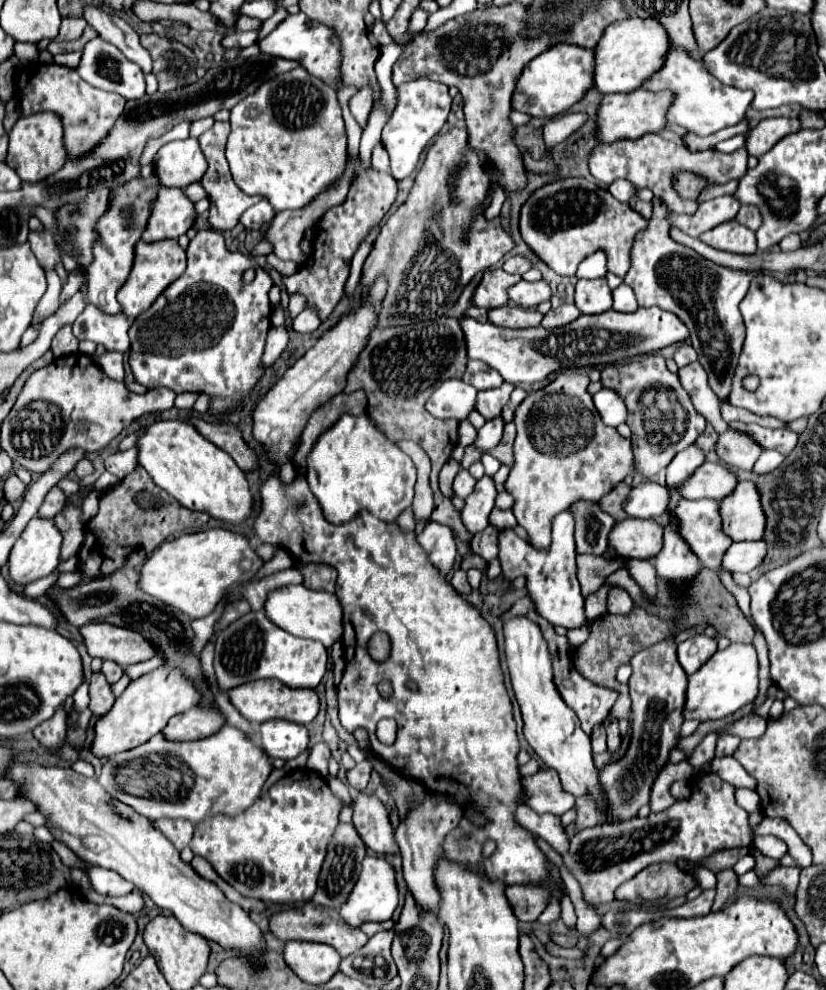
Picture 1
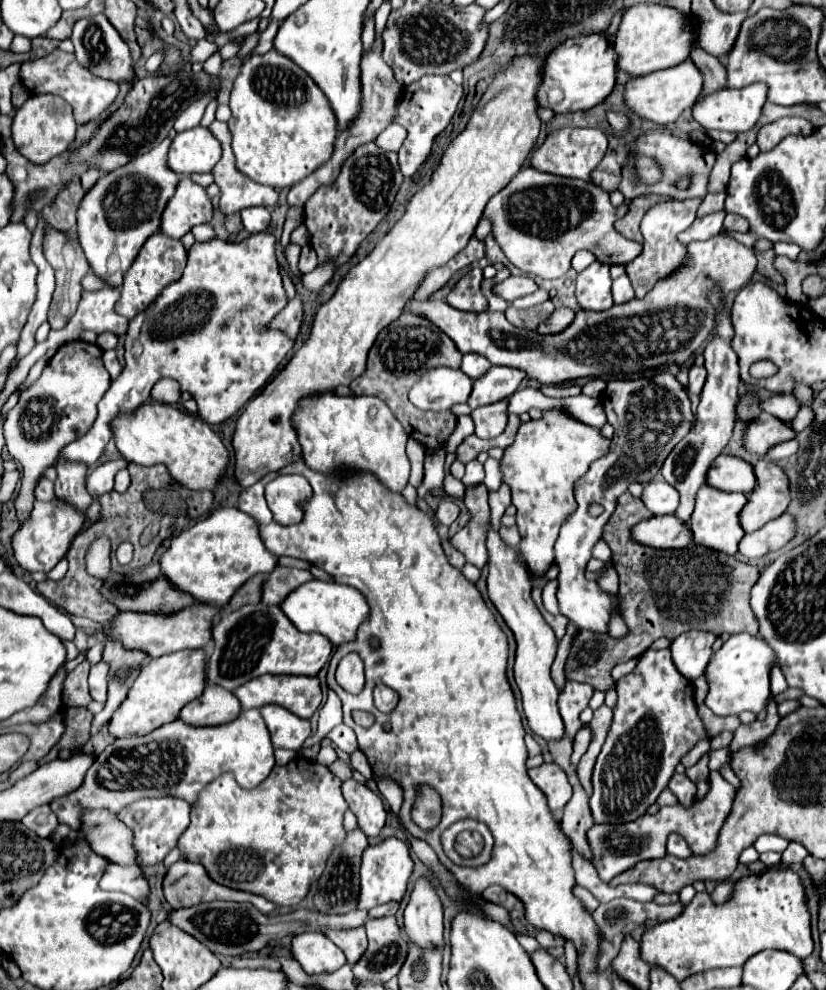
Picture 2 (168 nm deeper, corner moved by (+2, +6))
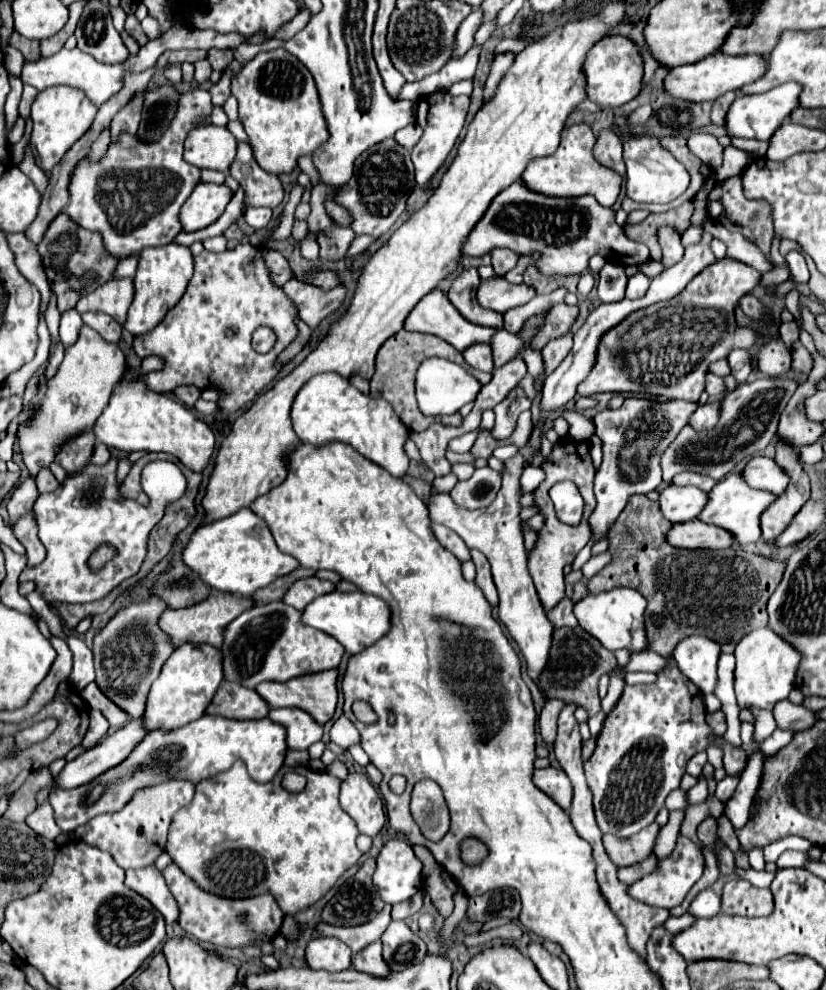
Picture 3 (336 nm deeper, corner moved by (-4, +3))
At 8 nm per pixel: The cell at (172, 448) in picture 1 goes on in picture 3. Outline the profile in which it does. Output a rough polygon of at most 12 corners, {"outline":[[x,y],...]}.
{"outline":[[131,372],[93,424],[109,448],[201,472],[213,430]]}

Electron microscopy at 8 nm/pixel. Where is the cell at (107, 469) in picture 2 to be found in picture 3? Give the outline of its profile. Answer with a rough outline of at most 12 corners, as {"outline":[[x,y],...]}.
{"outline":[[103,443],[94,447],[91,461],[106,464],[111,457],[109,448]]}

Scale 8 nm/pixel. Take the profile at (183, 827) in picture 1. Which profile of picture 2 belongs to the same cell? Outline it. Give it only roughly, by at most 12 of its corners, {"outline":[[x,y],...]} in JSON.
{"outline":[[141,799],[119,811],[139,865],[161,863],[187,829],[181,799]]}

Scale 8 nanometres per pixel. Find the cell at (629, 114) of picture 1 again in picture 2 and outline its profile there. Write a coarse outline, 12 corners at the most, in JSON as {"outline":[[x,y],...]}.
{"outline":[[687,59],[629,79],[625,107],[669,125],[701,93]]}

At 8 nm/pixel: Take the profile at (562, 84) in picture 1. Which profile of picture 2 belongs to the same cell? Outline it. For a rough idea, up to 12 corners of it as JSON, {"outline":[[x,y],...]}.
{"outline":[[605,33],[567,39],[543,63],[539,105],[589,109],[611,93]]}

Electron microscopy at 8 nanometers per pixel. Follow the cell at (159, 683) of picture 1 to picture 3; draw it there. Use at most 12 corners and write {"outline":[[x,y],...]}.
{"outline":[[179,646],[153,682],[147,730],[201,718],[223,680],[221,650]]}

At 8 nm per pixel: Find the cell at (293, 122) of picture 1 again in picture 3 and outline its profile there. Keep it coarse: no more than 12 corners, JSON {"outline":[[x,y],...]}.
{"outline":[[285,48],[231,80],[255,160],[291,174],[329,138],[315,80]]}

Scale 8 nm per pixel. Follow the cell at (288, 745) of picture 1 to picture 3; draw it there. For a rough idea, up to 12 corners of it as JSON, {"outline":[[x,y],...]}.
{"outline":[[273,708],[269,718],[287,728],[287,744],[307,750],[323,728],[301,708]]}

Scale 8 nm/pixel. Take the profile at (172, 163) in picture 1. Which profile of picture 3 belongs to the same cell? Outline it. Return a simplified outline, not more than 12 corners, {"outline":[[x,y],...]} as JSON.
{"outline":[[199,126],[185,140],[185,160],[227,172],[237,140],[227,126]]}

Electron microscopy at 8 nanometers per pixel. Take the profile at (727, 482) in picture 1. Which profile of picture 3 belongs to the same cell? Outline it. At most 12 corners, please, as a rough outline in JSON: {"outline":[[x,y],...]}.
{"outline":[[767,456],[751,458],[743,476],[751,488],[783,494],[789,474]]}

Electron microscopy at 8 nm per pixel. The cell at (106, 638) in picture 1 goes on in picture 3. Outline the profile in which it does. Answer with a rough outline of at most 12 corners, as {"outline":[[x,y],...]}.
{"outline":[[211,592],[195,606],[165,610],[161,630],[175,646],[221,648],[229,622],[253,598]]}

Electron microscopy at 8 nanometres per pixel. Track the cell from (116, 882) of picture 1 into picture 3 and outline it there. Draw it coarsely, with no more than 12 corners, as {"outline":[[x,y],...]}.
{"outline":[[155,866],[127,870],[125,884],[145,896],[167,924],[177,902]]}

